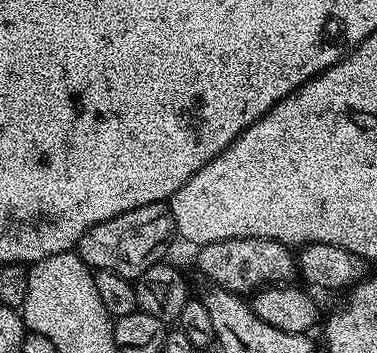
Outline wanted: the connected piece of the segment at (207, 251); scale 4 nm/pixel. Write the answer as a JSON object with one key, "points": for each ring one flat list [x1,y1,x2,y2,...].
{"points":[[231,237,215,241,209,245,199,246,196,257,196,265,200,268,200,273,217,289,224,289,227,293,238,293,241,295,252,295,257,291,269,287,275,287,281,283,288,283,293,280,293,275,297,272,298,261,293,250,289,246,283,245,280,241,272,241,268,237]]}

